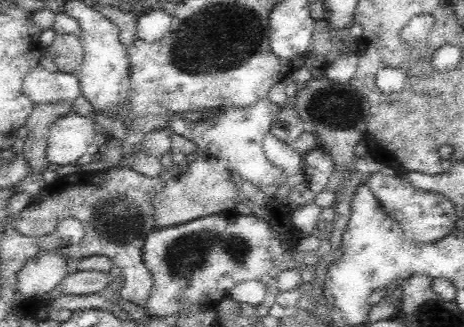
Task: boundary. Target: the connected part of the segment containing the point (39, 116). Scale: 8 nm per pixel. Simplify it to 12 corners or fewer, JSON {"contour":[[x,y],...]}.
{"contour":[[73,101],[34,104],[23,156],[30,171],[47,167],[48,130]]}

